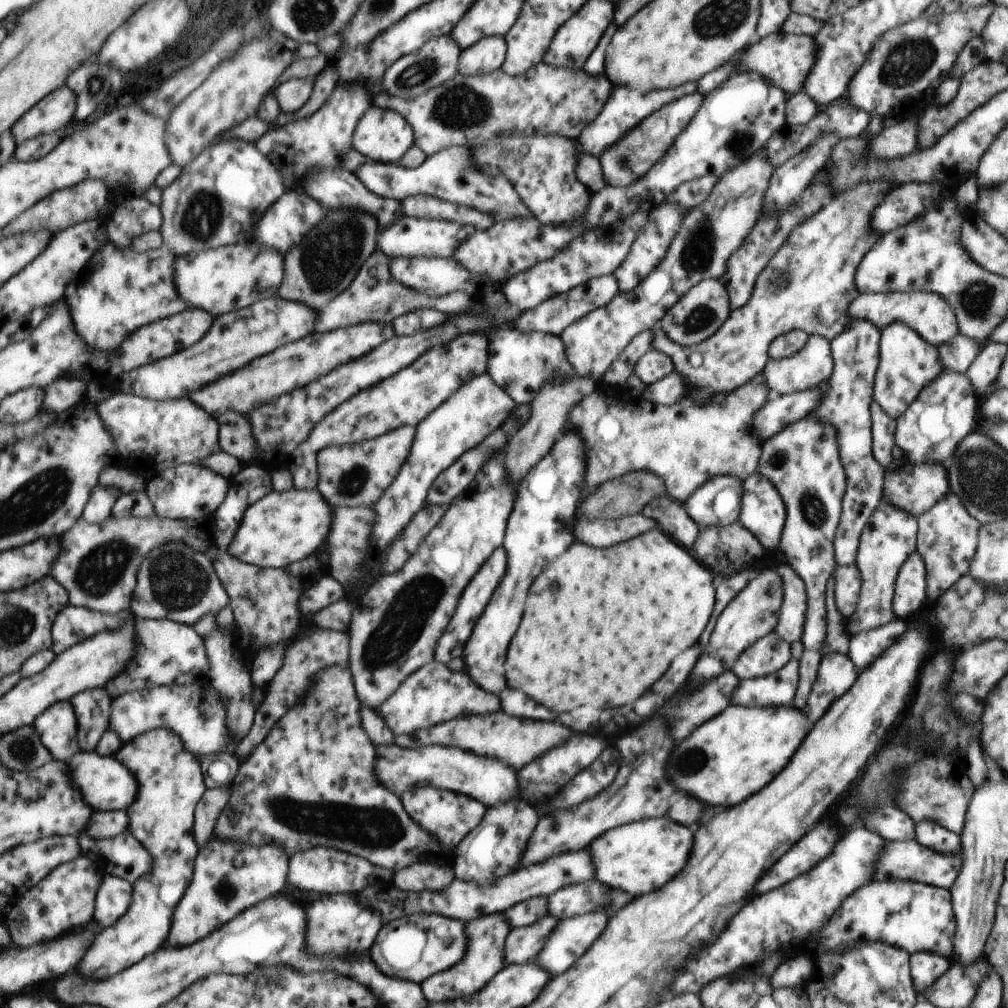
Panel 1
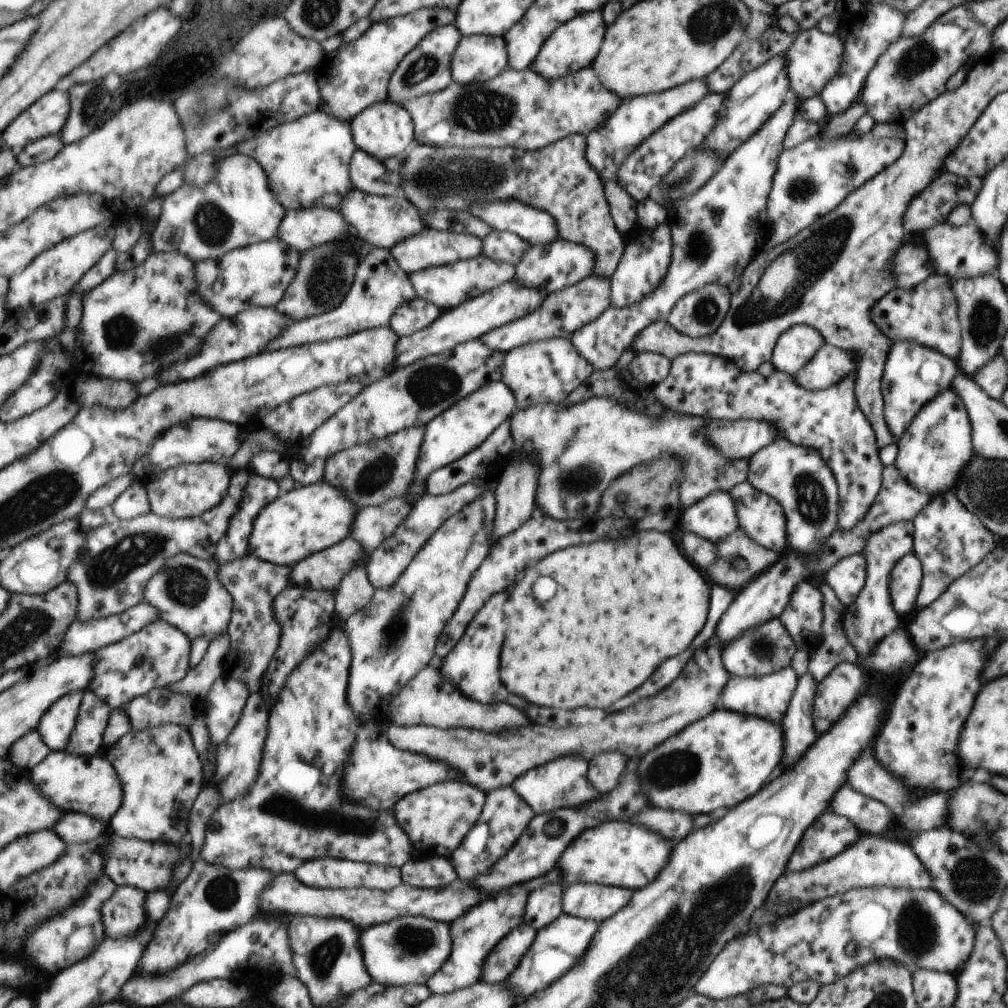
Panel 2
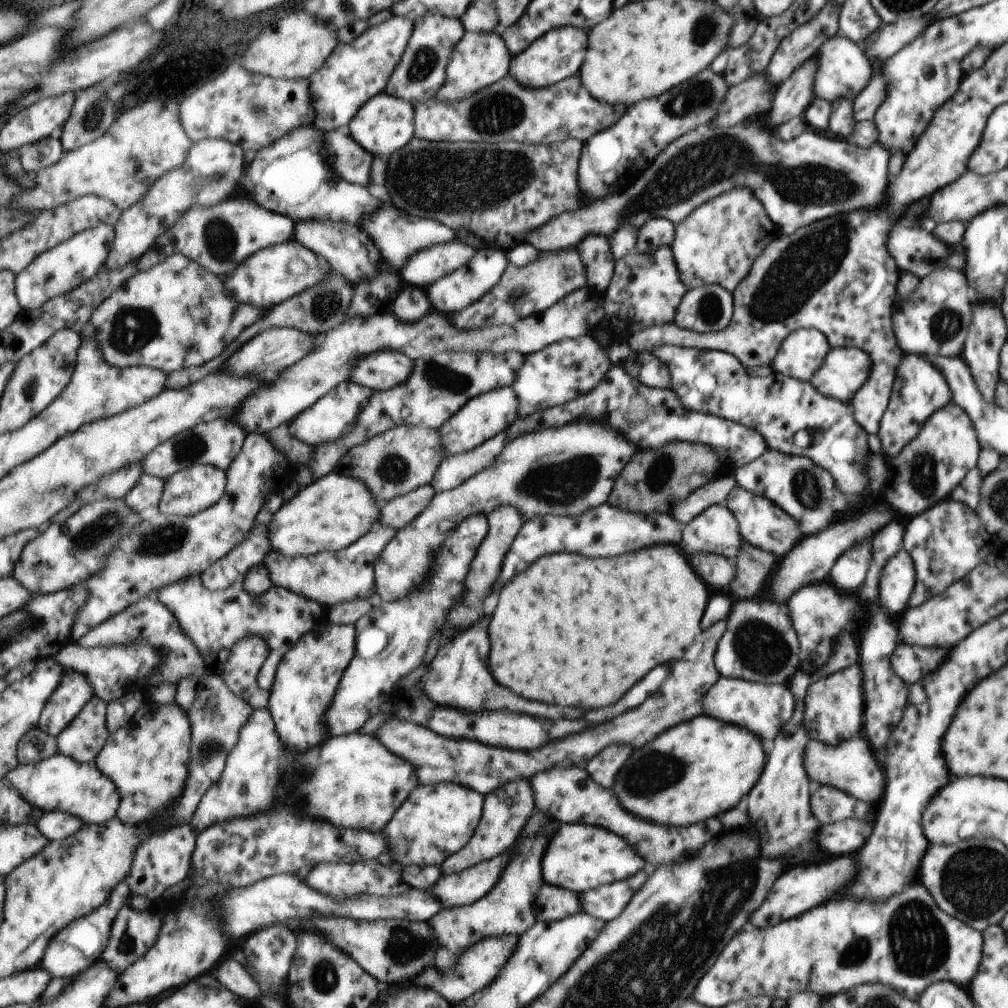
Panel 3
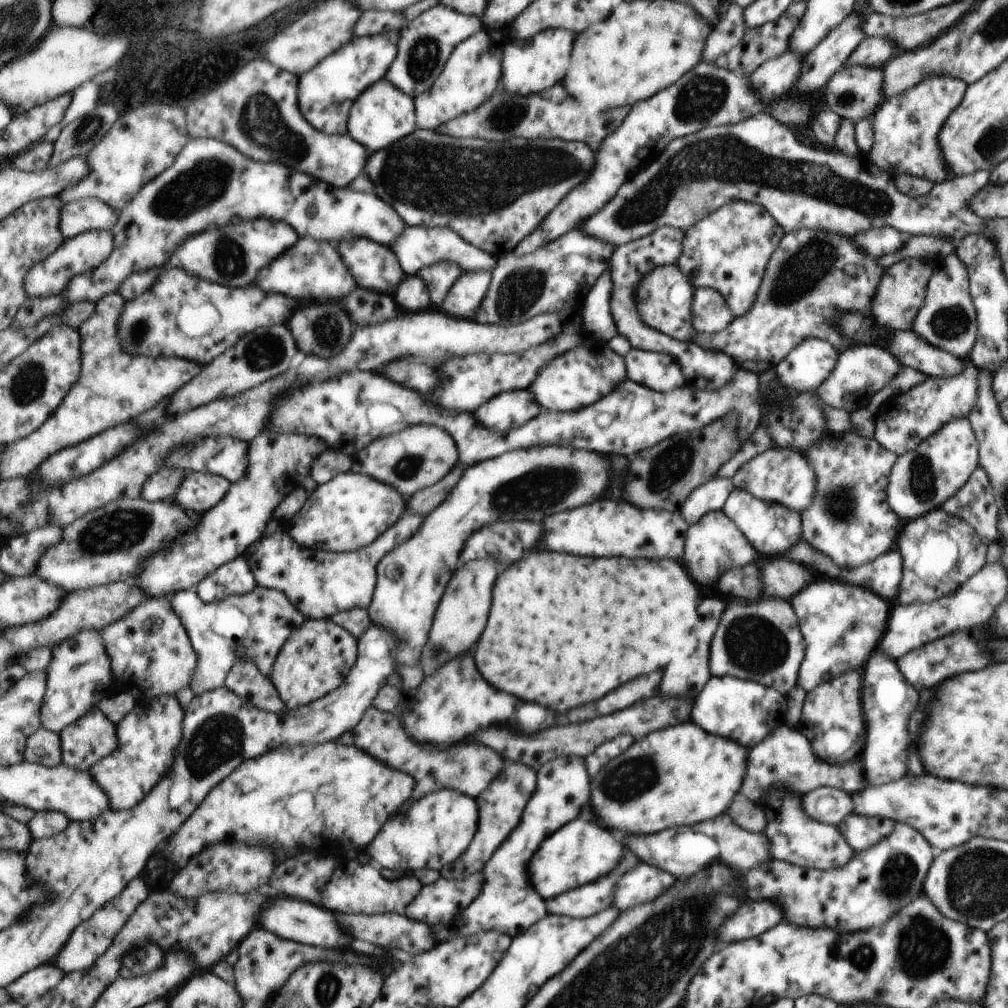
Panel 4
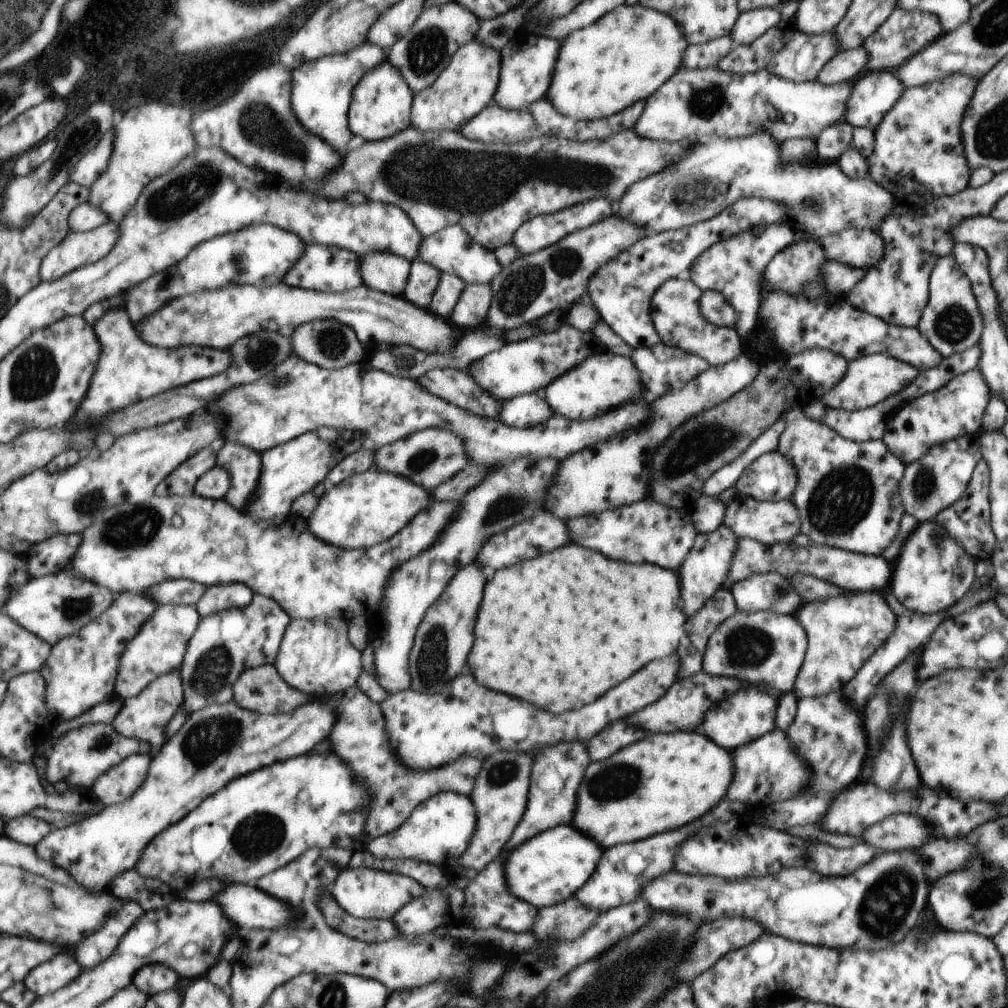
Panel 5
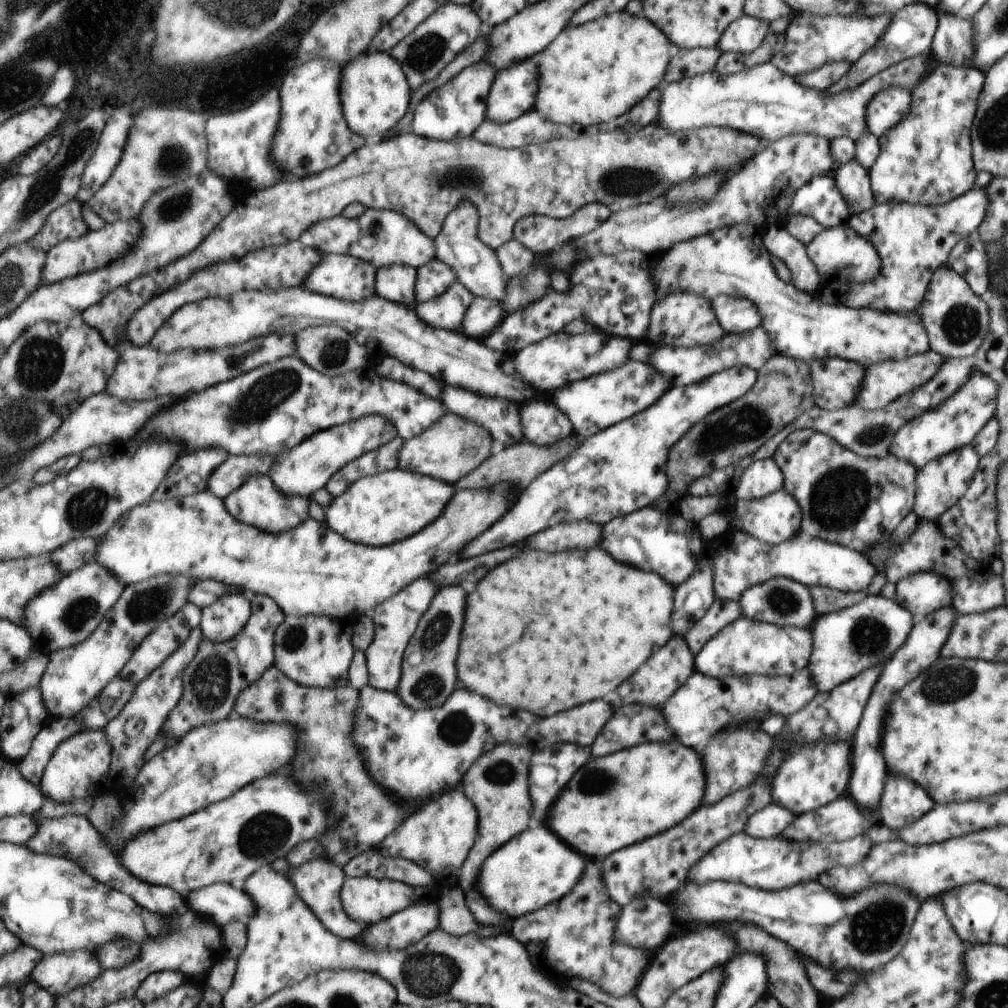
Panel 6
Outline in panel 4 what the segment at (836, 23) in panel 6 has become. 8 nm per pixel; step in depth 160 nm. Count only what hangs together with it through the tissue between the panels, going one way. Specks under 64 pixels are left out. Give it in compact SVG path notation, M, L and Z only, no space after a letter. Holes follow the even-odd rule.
M785 49L777 58L760 64L749 76L762 99L780 99L793 93L806 56L793 49Z

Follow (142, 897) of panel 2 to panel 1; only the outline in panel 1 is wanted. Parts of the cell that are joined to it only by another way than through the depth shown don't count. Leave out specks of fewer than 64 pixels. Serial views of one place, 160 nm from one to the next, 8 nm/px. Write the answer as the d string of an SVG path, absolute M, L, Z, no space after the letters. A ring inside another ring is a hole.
M105 874L99 889L95 922L109 928L122 919L134 902L134 886L128 880Z

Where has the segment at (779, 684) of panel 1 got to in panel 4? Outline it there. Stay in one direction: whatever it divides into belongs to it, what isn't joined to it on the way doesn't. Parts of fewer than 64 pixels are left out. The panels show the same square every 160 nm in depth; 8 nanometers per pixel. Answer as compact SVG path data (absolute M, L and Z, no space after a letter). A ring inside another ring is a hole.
M732 676L709 677L701 692L697 694L690 710L689 721L703 726L703 730L723 738L739 742L743 748L751 748L763 740L773 728L783 724L787 701L779 691L761 683L738 679Z

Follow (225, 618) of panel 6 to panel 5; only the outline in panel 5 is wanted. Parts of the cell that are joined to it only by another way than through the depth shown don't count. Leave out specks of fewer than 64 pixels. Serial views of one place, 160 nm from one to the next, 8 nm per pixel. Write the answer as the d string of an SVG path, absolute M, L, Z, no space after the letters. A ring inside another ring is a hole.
M245 583L210 586L196 604L202 618L229 610L247 608L256 594Z

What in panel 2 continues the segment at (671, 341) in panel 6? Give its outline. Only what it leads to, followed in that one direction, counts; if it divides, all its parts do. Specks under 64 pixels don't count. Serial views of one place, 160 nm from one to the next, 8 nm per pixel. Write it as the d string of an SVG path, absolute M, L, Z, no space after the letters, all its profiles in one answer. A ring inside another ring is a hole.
M663 222L657 229L653 229L644 236L645 242L636 246L629 242L625 246L622 258L614 270L610 281L610 307L623 309L639 303L663 282L670 266L673 253L673 236L670 227Z

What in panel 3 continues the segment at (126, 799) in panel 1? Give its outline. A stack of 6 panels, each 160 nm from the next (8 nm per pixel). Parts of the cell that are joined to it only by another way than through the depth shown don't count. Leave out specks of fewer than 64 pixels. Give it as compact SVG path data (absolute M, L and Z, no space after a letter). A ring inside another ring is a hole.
M59 752L54 757L45 759L34 765L19 765L5 777L11 788L18 790L24 799L34 807L41 808L43 813L49 811L65 811L81 818L85 824L104 824L118 816L121 800L118 786L95 763L80 763L73 757Z

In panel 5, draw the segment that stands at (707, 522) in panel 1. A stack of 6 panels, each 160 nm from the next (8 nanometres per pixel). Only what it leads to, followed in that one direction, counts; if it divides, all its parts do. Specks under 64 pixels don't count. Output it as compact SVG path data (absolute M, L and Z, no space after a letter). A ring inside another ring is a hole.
M722 524L712 533L696 534L694 546L678 570L681 590L683 590L683 614L687 614L687 619L697 613L721 588L723 577L726 577L730 562L733 561L734 554L737 552L737 538L738 536Z

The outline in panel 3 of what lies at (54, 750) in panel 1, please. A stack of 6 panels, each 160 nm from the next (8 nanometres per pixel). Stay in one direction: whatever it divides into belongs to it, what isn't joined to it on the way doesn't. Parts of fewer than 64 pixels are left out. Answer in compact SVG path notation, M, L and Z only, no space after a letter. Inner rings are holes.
M69 669L58 689L47 701L39 726L58 737L90 704L95 695L94 686L86 674Z

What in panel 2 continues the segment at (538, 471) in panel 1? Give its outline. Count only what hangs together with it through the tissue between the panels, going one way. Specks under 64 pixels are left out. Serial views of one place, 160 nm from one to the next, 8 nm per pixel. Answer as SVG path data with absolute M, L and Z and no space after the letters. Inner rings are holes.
M495 594L495 598L491 598L491 602L487 602L487 606L483 606L483 610L479 610L479 618L471 620L469 628L465 630L463 636L453 649L447 653L438 667L439 674L447 679L455 688L463 690L463 694L467 694L467 698L475 698L477 702L489 704L489 702L497 702L497 700L505 700L511 702L511 706L525 706L525 700L521 700L515 694L509 694L505 690L505 686L499 680L499 648L503 642L503 632L505 632L505 622L503 622L503 612L501 606L505 602L505 594Z

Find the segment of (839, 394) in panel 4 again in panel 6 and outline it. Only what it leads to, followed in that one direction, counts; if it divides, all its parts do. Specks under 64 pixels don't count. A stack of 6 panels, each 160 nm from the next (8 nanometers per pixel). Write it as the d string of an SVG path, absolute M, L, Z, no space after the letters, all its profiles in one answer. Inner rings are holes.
M927 349L926 353L869 365L864 370L864 381L853 405L867 410L882 409L891 401L895 401L897 397L901 397L902 394L910 393L912 390L918 389L919 386L925 385L938 372L940 366L943 366L943 361L940 354Z

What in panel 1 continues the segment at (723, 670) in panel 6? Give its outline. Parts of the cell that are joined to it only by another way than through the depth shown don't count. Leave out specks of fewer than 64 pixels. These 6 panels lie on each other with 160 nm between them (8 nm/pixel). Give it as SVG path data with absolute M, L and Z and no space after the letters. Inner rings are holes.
M773 630L736 656L730 670L739 680L762 677L782 669L791 654L791 644Z

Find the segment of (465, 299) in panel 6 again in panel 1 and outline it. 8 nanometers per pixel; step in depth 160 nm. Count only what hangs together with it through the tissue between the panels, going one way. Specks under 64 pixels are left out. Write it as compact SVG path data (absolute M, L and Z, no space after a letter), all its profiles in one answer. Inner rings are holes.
M405 215L396 219L377 234L377 248L390 260L396 258L439 257L449 258L455 249L473 236L476 229L469 225L433 219L416 219Z

